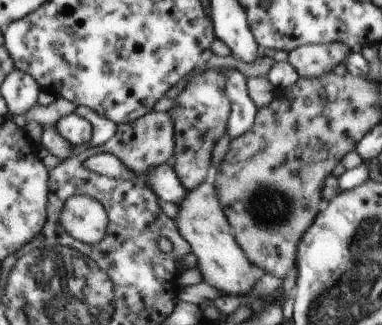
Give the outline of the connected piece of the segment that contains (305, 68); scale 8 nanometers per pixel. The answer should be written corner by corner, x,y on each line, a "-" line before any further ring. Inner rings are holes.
342,44
303,45
288,54
288,62
300,77
317,78
328,74
336,64
343,63
350,49

